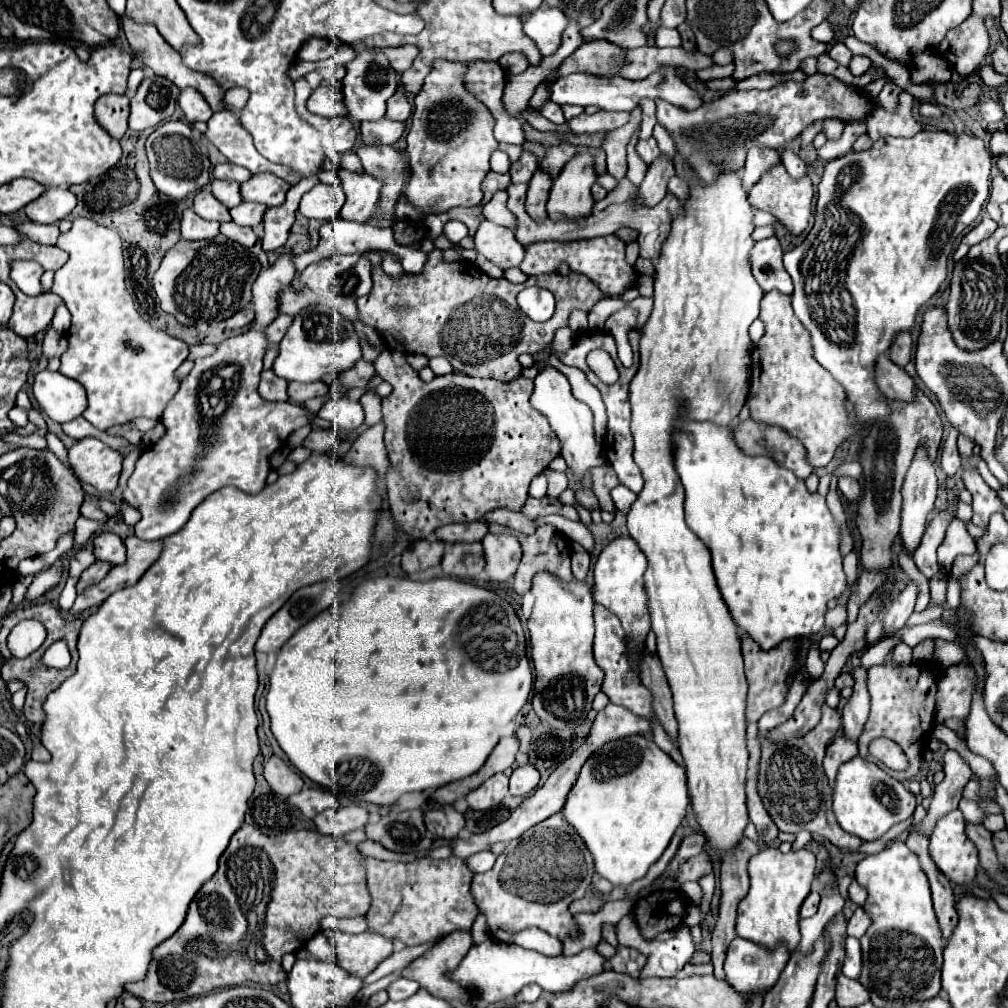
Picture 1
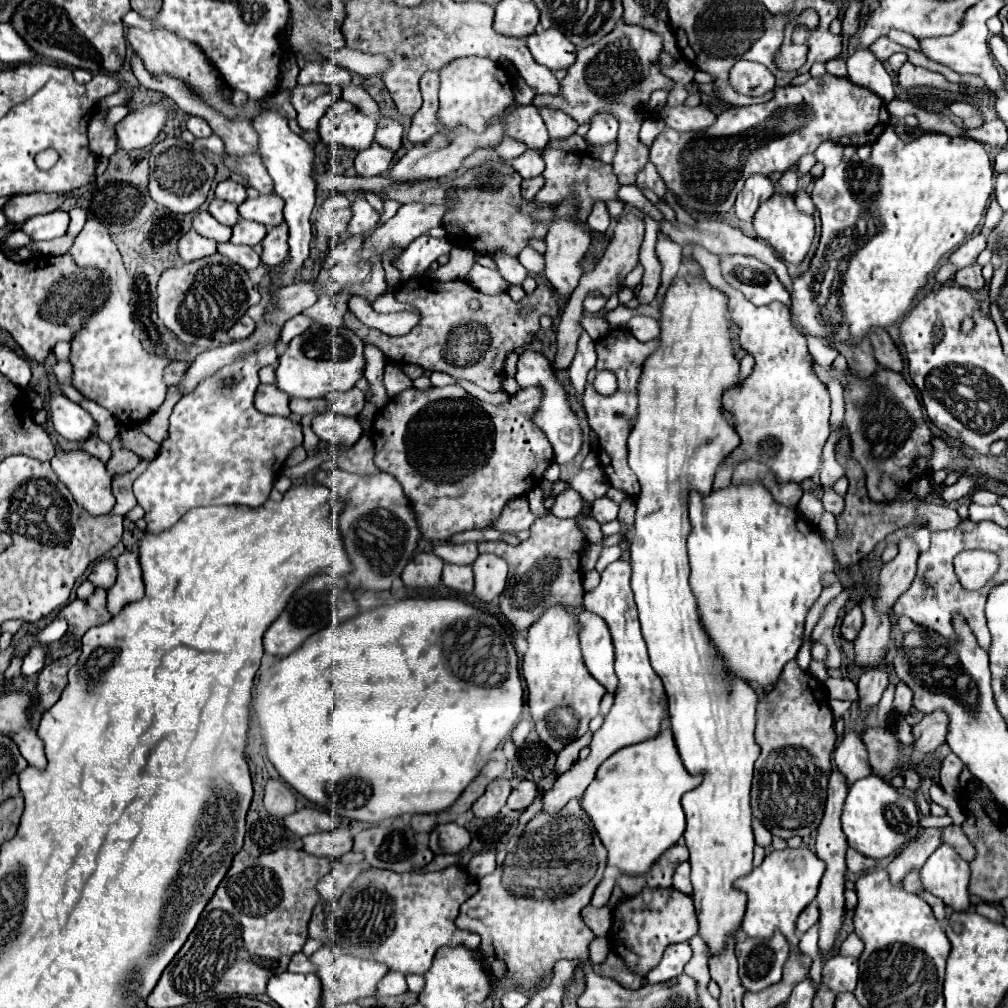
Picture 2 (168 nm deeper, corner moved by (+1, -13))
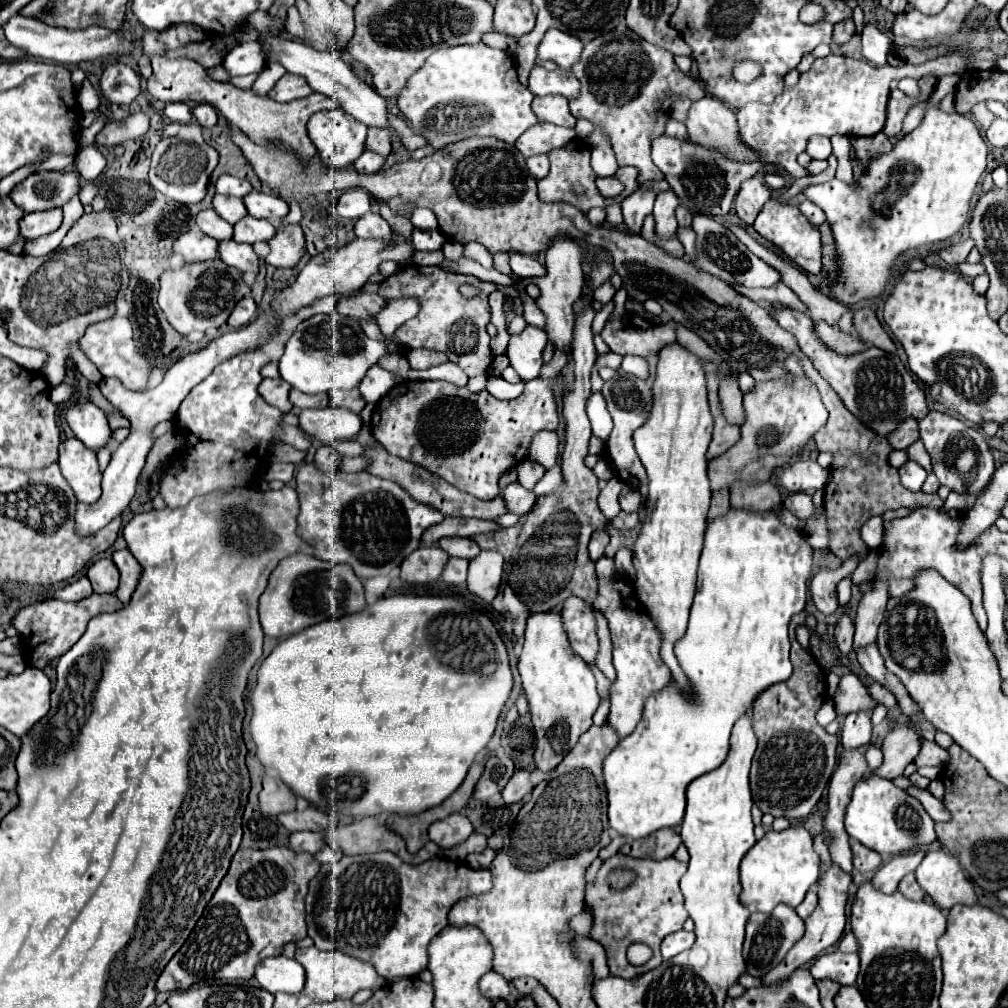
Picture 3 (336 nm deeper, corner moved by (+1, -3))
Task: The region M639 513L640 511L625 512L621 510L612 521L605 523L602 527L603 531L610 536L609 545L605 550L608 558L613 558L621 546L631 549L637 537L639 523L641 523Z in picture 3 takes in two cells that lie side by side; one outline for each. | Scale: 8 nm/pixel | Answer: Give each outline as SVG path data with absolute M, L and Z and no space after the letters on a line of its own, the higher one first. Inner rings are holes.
M621 510L610 523L612 523L616 529L620 529L620 531L638 529L639 523L641 523L639 513L640 511L625 512L624 510Z
M610 522L605 523L602 529L604 532L608 533L608 536L610 536L609 545L605 550L605 555L608 556L608 558L613 558L621 546L631 549L638 533L638 529L620 531L620 529L616 529L616 527Z

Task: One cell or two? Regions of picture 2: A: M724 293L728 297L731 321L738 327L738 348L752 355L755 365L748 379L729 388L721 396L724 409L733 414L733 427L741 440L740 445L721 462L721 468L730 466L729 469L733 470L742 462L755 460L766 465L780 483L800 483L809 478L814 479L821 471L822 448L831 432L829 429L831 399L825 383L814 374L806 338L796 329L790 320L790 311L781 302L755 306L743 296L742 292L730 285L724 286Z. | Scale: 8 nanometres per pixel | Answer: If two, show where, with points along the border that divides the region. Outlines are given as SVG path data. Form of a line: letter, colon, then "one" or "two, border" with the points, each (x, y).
A: one

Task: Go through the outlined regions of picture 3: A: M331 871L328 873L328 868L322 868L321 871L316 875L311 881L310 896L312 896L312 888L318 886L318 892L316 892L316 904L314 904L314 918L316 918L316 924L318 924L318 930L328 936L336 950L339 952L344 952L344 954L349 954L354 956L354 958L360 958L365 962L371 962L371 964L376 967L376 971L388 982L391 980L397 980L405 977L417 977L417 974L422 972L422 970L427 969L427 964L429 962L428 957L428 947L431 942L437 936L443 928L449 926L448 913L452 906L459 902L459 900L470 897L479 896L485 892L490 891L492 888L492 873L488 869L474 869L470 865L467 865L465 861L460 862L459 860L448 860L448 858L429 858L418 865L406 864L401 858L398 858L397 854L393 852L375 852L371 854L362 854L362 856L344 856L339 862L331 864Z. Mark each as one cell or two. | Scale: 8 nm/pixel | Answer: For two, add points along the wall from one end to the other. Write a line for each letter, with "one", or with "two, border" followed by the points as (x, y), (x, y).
A: one

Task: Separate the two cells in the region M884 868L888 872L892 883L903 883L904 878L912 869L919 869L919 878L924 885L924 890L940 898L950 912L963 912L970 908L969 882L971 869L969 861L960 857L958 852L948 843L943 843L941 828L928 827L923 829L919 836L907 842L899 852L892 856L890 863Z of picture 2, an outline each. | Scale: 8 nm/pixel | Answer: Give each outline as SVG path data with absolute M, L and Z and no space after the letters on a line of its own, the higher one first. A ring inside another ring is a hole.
M928 827L923 829L919 836L907 842L899 852L892 856L890 863L884 868L888 872L892 883L903 883L904 878L912 869L920 869L936 848L943 844L941 828Z
M948 843L932 852L919 869L919 878L924 890L940 898L950 912L963 912L970 908L969 861L960 857Z

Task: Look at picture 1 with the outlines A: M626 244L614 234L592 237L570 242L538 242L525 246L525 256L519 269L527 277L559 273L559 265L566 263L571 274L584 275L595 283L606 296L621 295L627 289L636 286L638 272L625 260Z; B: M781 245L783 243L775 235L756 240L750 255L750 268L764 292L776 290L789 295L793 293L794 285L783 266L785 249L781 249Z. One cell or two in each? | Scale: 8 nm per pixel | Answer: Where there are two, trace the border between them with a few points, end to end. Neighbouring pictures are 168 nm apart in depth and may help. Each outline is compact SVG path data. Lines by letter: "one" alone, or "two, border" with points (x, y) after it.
A: one
B: one

